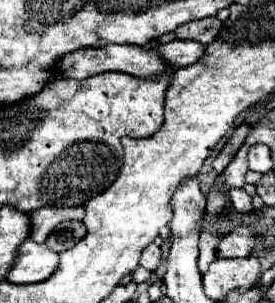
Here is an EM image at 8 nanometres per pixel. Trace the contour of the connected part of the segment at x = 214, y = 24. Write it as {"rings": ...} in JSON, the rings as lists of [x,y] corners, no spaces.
{"rings":[[[206,17],[202,21],[190,21],[190,25],[180,25],[174,29],[176,39],[192,39],[202,45],[208,45],[216,39],[222,23],[216,17]]]}

